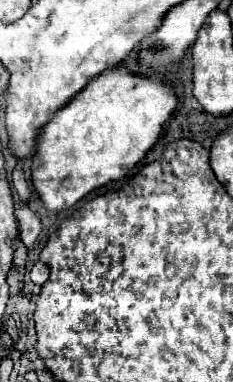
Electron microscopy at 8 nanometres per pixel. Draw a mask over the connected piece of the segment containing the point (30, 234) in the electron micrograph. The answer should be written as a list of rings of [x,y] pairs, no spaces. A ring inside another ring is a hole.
[[[26,207],[18,209],[16,217],[20,221],[20,239],[22,239],[22,243],[26,247],[32,247],[34,241],[38,239],[38,233],[40,233],[40,219]]]

